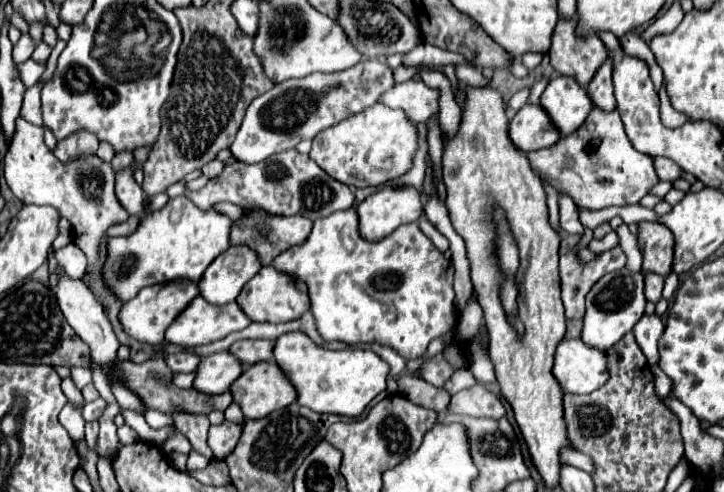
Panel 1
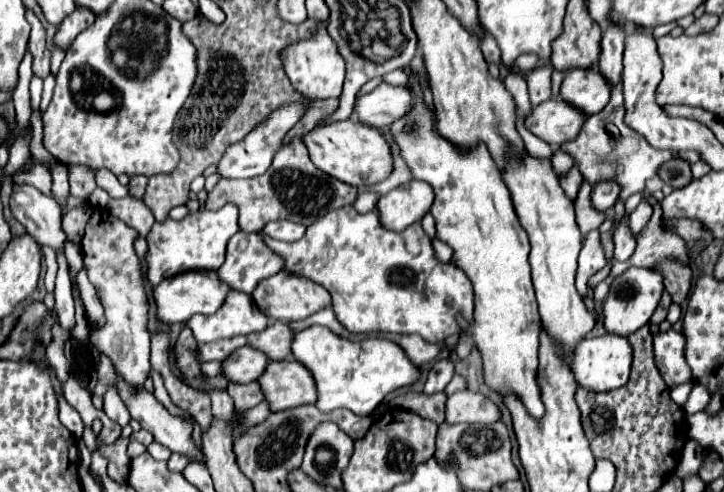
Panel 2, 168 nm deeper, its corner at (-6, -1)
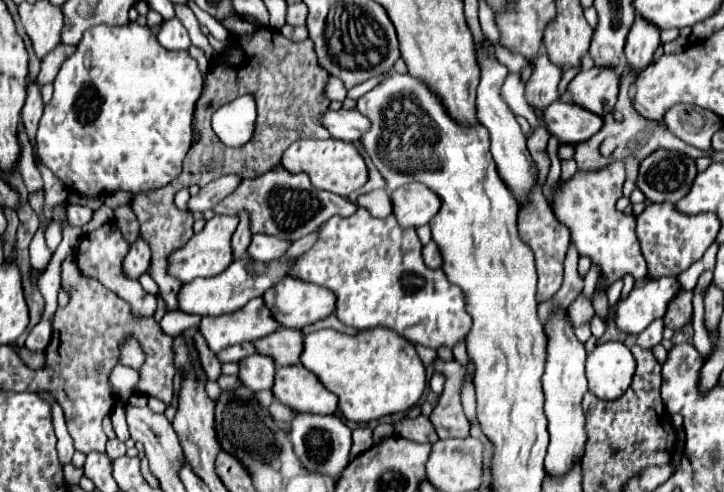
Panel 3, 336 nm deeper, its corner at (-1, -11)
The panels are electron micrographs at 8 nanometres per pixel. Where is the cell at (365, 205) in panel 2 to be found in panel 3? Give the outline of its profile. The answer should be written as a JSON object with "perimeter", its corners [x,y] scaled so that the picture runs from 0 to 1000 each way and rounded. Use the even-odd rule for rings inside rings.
{"perimeter":[[[522,384],[522,388],[511,388],[494,400],[494,417],[508,425],[511,437],[517,441],[536,441],[541,437],[541,404],[536,396],[533,384]]]}

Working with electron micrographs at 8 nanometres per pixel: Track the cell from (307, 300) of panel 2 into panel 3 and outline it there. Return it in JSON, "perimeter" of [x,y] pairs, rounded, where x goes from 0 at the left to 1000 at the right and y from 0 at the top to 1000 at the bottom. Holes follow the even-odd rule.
{"perimeter":[[[395,563],[390,575],[370,587],[365,596],[365,612],[392,665],[409,669],[459,640],[464,624],[461,591],[406,563]]]}

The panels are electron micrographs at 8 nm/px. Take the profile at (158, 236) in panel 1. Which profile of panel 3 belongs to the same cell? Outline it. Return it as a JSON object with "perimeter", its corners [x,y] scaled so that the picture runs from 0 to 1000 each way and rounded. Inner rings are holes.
{"perimeter":[[[296,437],[290,449],[285,449],[276,474],[271,474],[251,506],[235,518],[235,555],[254,575],[271,563],[304,559],[323,530],[323,518],[318,510],[318,486],[320,486],[320,474],[326,470],[326,457],[329,457],[329,445],[323,437]]]}

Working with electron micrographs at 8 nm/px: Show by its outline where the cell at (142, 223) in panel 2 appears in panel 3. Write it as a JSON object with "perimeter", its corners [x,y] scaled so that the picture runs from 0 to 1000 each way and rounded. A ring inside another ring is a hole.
{"perimeter":[[[191,482],[191,490],[180,498],[180,510],[169,530],[169,555],[177,567],[191,571],[199,555],[204,555],[204,547],[207,547],[207,502]]]}

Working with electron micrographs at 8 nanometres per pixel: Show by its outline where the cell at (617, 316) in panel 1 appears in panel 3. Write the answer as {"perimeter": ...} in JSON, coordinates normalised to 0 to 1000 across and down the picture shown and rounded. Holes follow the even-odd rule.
{"perimeter":[[[934,563],[914,567],[892,567],[890,575],[878,575],[867,608],[856,612],[851,624],[851,661],[865,677],[887,677],[903,648],[920,640],[920,624],[925,608],[942,591]]]}

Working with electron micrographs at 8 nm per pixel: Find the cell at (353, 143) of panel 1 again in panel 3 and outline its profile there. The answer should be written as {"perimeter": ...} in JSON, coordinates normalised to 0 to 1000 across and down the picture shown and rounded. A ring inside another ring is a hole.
{"perimeter":[[[467,283],[409,287],[398,299],[398,307],[392,307],[387,335],[401,352],[423,352],[436,384],[456,388],[470,400],[481,400],[486,388],[497,384],[508,364],[506,331],[497,319],[497,311],[489,303],[489,295],[478,291],[478,287],[467,287]]]}

